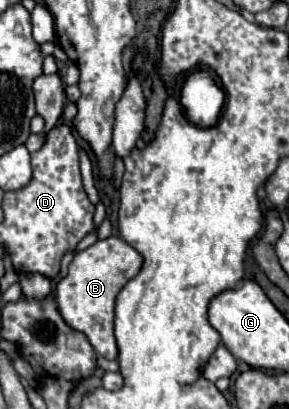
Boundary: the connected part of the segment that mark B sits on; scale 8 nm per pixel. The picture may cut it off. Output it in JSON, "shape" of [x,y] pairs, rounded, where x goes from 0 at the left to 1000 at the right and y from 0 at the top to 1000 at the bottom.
{"shape":[[[374,579],[332,589],[304,609],[256,623],[235,672],[215,677],[187,702],[187,731],[215,780],[263,809],[291,814],[325,858],[367,878],[401,878],[408,848],[388,814],[394,800],[394,736],[408,711],[464,677],[491,653],[491,623],[457,609],[415,579]]]}

